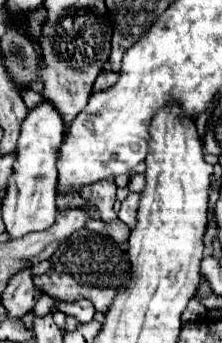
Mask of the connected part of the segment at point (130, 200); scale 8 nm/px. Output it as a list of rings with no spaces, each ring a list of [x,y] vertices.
[[[129,193],[129,197],[121,203],[121,209],[117,213],[117,217],[129,227],[133,229],[137,223],[137,205],[139,205],[139,195],[137,193]]]

